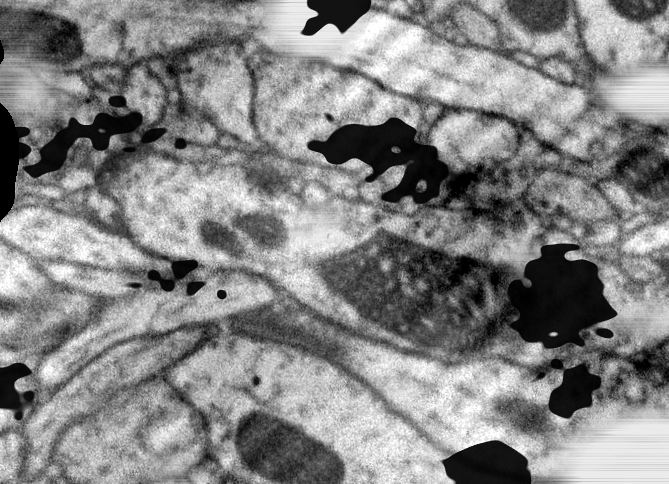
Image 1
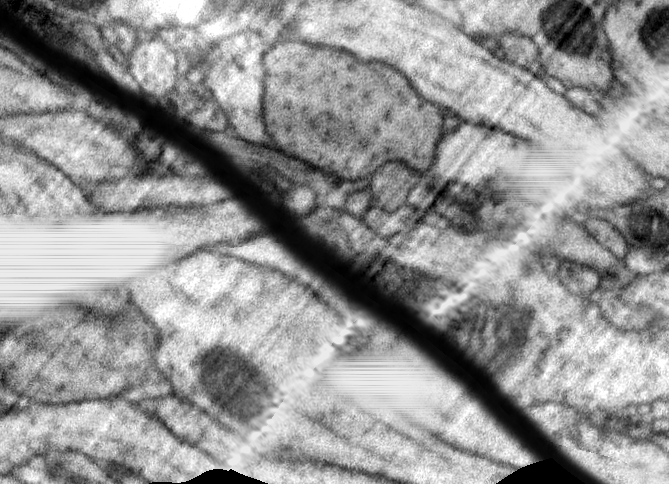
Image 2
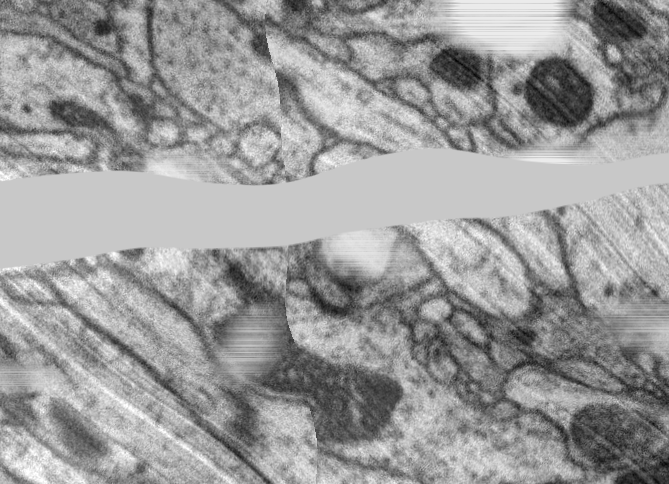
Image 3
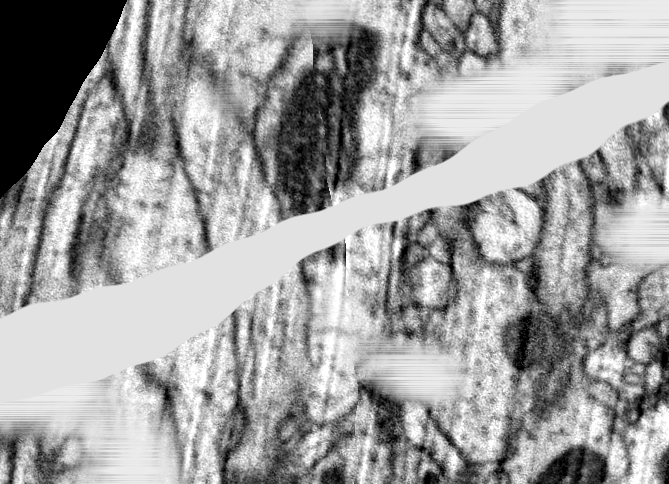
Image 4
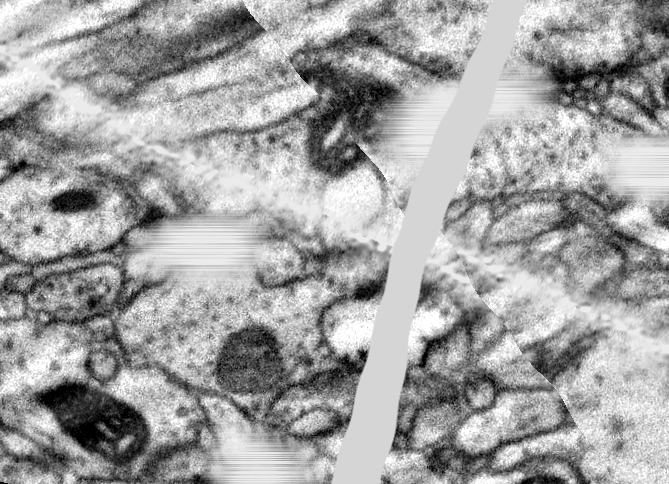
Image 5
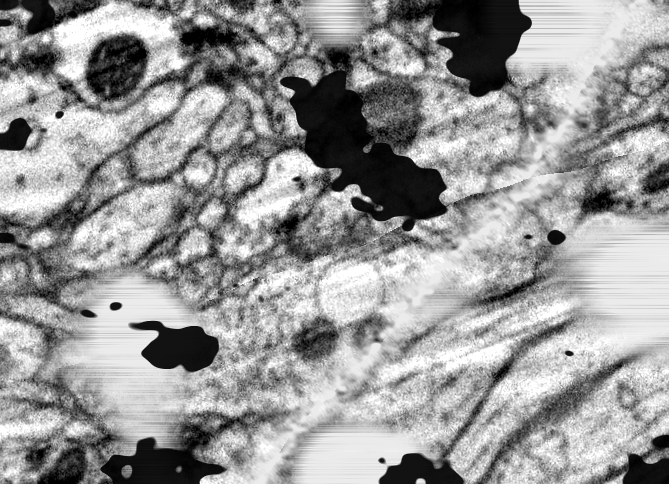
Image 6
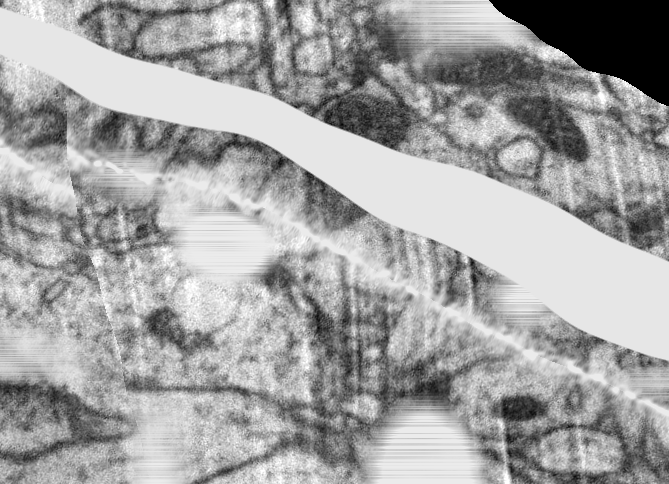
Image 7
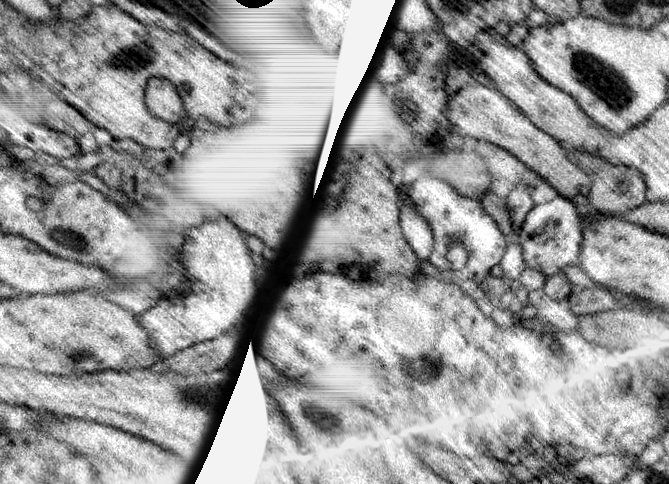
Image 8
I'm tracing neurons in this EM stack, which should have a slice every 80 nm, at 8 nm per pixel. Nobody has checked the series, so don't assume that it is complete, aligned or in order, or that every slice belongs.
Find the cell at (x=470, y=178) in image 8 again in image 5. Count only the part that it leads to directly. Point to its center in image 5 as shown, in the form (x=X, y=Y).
(x=442, y=357)

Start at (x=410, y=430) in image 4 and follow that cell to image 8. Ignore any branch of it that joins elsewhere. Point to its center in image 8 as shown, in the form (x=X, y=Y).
(x=220, y=286)

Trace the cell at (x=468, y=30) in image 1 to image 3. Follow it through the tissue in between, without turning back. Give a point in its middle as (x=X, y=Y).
(x=408, y=90)

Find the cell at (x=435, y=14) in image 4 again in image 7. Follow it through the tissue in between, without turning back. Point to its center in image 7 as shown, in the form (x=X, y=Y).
(x=120, y=225)

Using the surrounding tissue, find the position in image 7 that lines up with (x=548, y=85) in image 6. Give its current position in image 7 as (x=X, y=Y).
(x=525, y=181)

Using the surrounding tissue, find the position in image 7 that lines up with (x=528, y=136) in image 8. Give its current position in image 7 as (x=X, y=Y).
(x=209, y=22)

